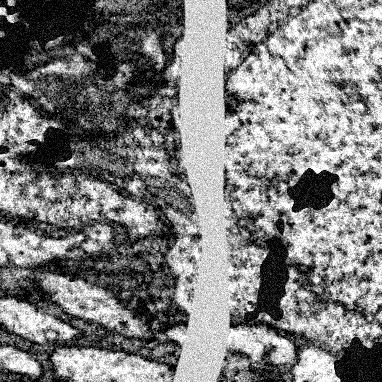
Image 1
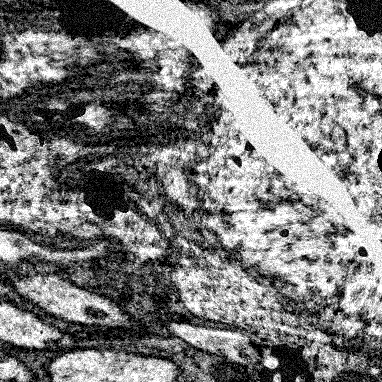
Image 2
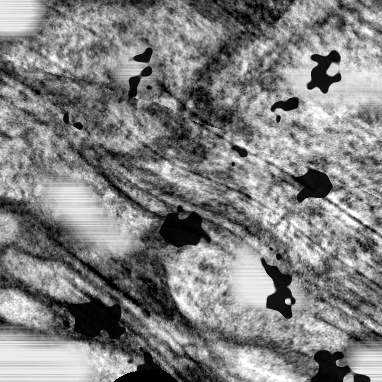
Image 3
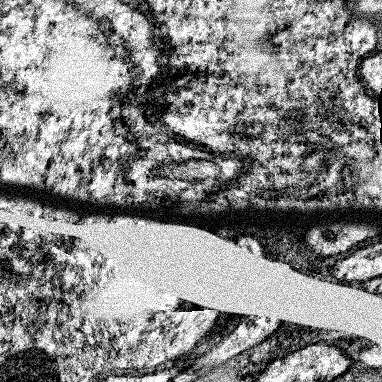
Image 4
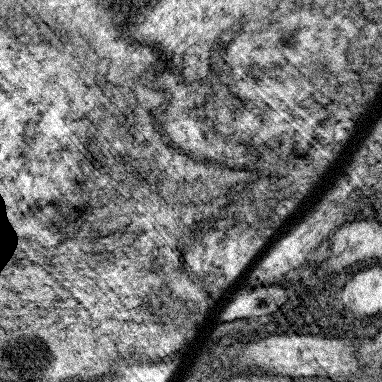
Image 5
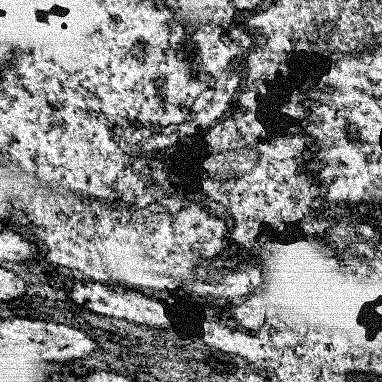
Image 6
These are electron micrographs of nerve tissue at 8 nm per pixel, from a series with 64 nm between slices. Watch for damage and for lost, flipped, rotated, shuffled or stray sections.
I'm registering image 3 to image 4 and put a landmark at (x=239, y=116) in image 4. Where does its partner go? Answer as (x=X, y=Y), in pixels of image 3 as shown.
(x=107, y=112)

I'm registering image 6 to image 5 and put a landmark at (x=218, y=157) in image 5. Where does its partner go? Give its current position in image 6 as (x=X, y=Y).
(x=177, y=134)

